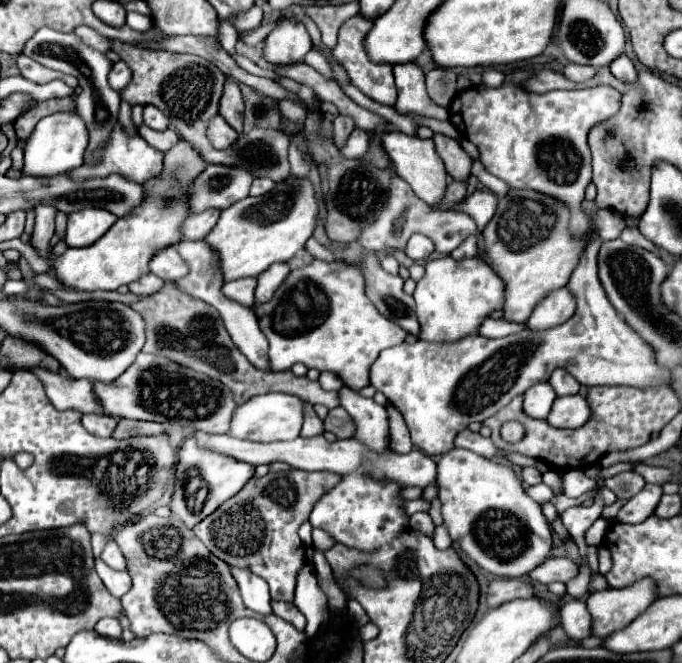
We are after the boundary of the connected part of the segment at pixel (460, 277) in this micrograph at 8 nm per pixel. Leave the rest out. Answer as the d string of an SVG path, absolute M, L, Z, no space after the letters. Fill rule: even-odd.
M446 255L426 261L426 275L416 283L414 301L420 323L418 339L430 343L456 343L468 335L476 335L482 321L504 307L504 281L478 257L456 261Z

